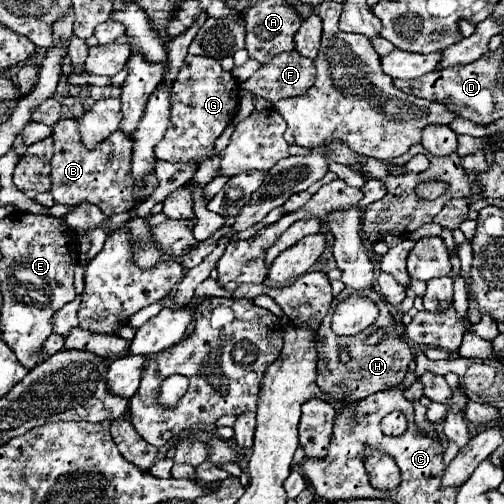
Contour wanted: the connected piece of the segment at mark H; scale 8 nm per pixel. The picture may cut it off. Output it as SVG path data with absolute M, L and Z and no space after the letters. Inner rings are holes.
M370 286L366 290L362 290L362 296L372 298L378 308L380 308L380 316L376 320L374 326L366 328L364 332L356 334L356 336L338 336L332 332L332 314L334 314L334 306L336 302L332 302L332 308L328 310L328 314L322 320L322 328L320 328L320 362L318 362L318 386L324 394L328 394L328 402L332 404L332 408L336 410L336 416L346 408L358 404L362 398L376 394L380 390L386 390L390 386L398 386L406 372L408 372L408 364L412 362L412 352L408 348L408 342L404 338L396 338L394 336L394 320L392 320L392 312L388 308L388 304L384 302L384 298ZM376 330L384 332L384 340L376 346L368 346L364 340L374 334ZM348 348L348 350L356 350L356 358L350 358L348 364L340 362L340 350Z

